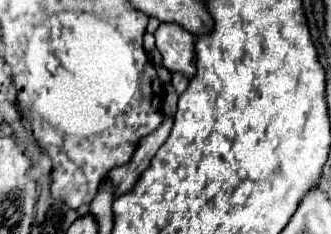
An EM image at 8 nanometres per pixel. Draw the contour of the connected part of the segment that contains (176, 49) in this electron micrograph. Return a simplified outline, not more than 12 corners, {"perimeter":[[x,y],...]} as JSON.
{"perimeter":[[160,23],[156,47],[170,73],[196,75],[196,37]]}

